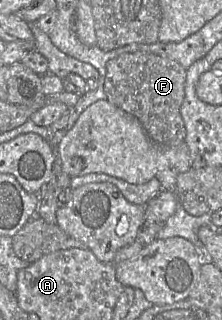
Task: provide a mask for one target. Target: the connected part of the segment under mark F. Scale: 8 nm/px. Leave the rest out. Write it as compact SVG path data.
M146 52L124 53L106 64L106 100L136 117L149 139L159 146L175 147L185 142L180 113L185 97L186 69L168 58Z

